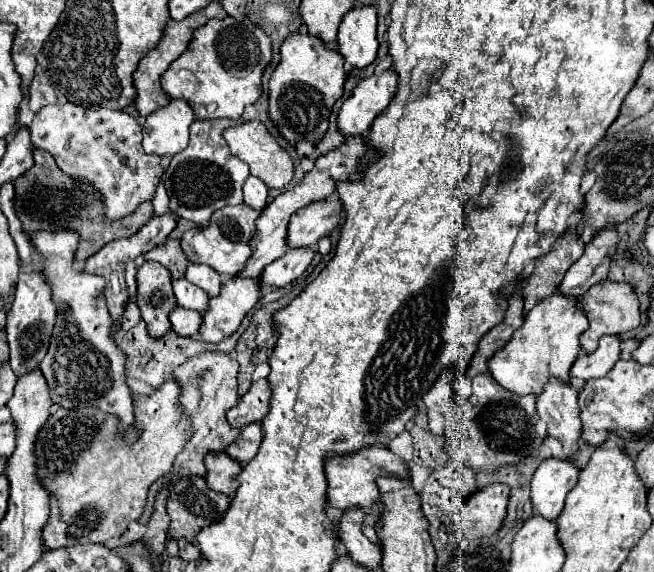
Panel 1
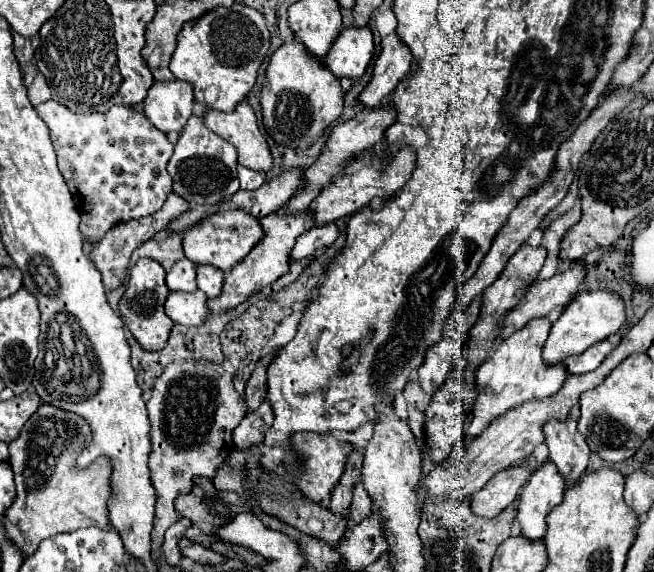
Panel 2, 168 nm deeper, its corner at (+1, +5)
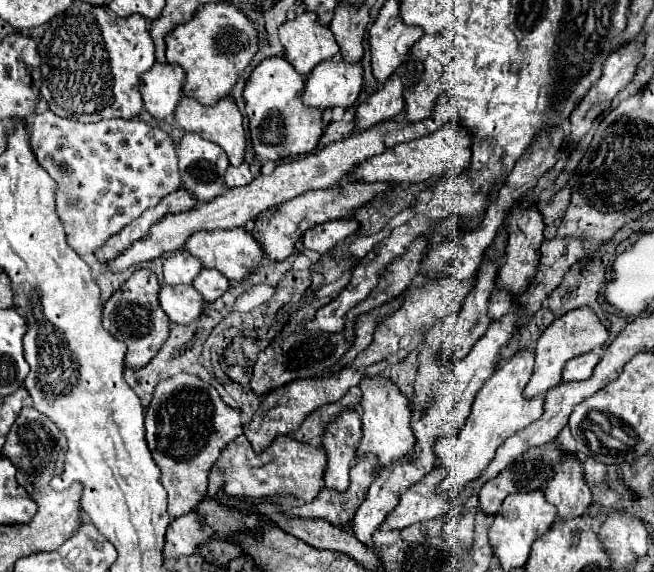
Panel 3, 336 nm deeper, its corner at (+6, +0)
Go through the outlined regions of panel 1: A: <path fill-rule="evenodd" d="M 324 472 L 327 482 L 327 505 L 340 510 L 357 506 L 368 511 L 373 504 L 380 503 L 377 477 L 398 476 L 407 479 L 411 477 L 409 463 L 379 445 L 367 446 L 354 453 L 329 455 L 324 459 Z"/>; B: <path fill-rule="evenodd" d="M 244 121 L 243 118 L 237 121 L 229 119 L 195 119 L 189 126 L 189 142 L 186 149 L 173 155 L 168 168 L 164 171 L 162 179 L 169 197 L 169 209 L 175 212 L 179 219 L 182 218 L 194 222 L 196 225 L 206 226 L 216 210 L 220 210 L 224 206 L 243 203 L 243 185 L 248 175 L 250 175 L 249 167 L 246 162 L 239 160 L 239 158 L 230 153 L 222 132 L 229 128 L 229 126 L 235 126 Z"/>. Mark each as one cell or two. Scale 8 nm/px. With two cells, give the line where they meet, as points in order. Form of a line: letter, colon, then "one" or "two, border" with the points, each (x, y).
A: one
B: one

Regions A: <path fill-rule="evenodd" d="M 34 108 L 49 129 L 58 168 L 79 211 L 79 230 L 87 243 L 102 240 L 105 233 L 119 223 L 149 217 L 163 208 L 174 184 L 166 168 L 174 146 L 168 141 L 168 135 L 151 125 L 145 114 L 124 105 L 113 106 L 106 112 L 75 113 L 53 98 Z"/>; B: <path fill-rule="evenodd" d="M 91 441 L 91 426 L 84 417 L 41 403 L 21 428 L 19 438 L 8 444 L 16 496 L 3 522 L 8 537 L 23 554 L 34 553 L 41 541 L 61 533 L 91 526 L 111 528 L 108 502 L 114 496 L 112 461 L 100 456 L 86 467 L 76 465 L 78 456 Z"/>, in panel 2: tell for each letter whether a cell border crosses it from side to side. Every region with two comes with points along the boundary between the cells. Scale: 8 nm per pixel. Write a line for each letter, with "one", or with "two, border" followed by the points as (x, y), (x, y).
A: one
B: one

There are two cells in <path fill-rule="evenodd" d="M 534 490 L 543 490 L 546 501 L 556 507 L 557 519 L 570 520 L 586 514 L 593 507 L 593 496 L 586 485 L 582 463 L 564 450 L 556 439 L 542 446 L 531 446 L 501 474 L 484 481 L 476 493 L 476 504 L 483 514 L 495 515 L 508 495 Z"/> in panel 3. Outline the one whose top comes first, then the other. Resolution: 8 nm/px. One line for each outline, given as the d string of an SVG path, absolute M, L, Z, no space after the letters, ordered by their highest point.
M556 439L542 444L542 446L531 446L530 449L524 451L524 454L517 456L514 462L511 462L505 470L502 470L501 474L484 481L476 493L478 508L482 510L483 514L495 515L508 495L516 494L517 492L532 492L534 490L546 489L547 483L554 476L554 467L559 466L567 455L569 455L569 452L564 450L564 447Z
M569 454L559 466L554 467L555 473L547 483L543 494L546 501L556 507L557 519L570 520L586 514L593 507L593 496L584 479L582 463L573 455Z

